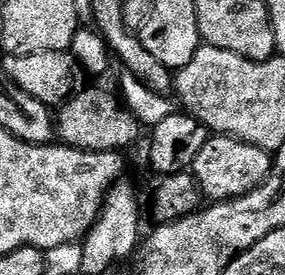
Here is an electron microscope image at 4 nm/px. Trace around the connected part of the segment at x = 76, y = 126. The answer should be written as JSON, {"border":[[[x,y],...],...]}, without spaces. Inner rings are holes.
{"border":[[[88,88],[69,99],[59,109],[58,126],[65,145],[72,150],[83,150],[89,154],[97,152],[123,153],[140,136],[142,125],[127,107],[121,106],[112,96],[107,96],[100,88]],[[120,107],[120,108],[119,108]]]}

